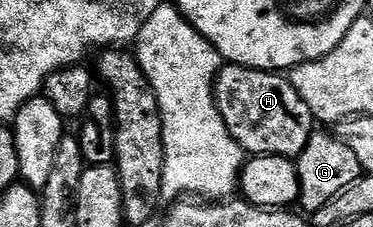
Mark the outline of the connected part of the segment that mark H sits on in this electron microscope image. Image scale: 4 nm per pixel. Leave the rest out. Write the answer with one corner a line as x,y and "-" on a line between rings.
225,64
217,74
215,91
217,111
221,113
221,119
227,124
231,136
241,145
246,155
274,154
296,159
303,148
307,148
307,140
315,132
315,119
311,108
303,104
303,96
295,92
284,73

